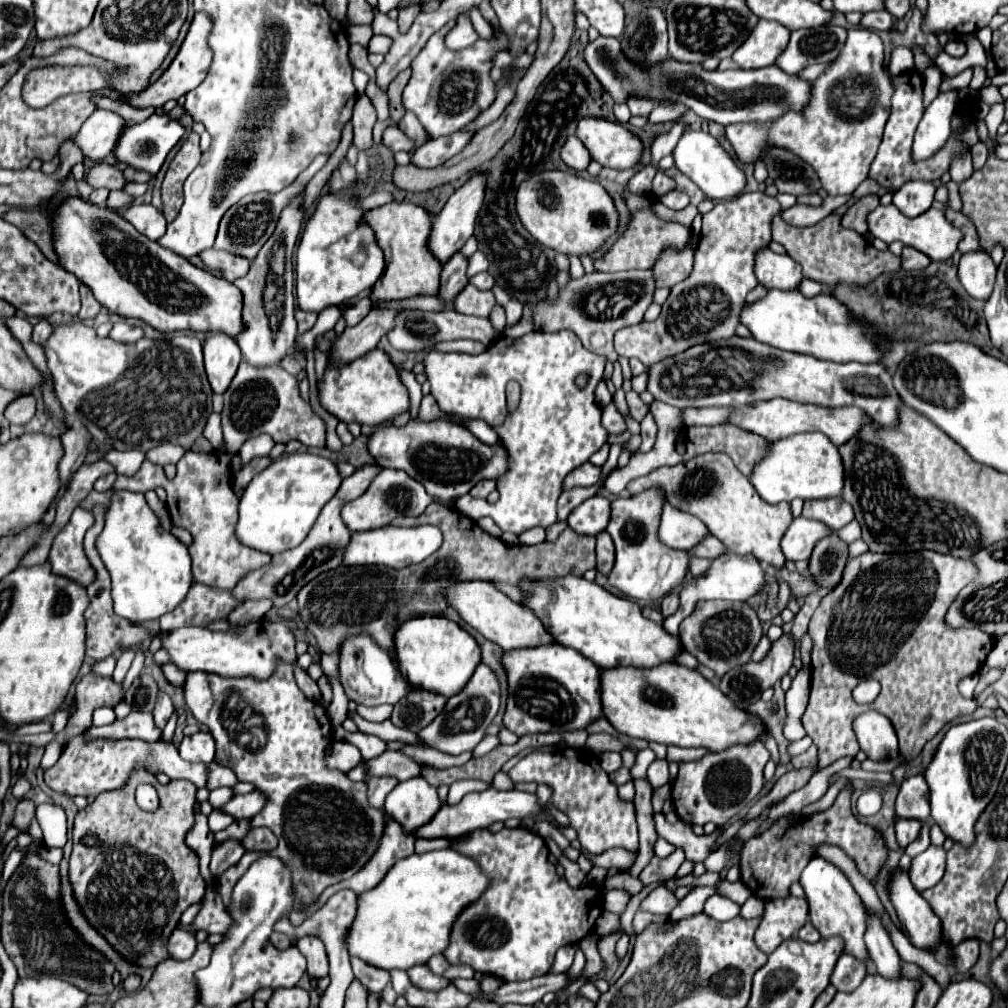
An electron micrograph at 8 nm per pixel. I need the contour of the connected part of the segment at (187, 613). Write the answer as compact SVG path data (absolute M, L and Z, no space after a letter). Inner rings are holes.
M195 583L187 593L187 601L183 601L183 605L179 605L179 609L165 613L161 617L161 629L171 631L171 629L183 627L183 625L207 627L209 623L213 623L217 619L227 619L229 613L235 607L239 607L241 603L243 601L235 599L231 591Z

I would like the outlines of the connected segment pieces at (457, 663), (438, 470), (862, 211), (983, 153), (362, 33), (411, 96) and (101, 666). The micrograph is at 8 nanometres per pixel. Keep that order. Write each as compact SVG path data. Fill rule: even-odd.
M439 615L415 617L403 623L395 633L395 651L401 673L411 687L433 691L445 697L463 691L473 677L475 667L481 663L479 643L459 623Z
M411 419L405 427L381 427L369 437L369 451L375 463L403 469L419 483L423 483L427 493L439 501L455 501L469 493L469 489L479 481L499 479L499 475L505 475L509 469L509 455L501 441L487 445L463 425L451 421Z
M875 194L862 197L857 203L853 203L853 205L845 211L845 215L843 215L843 219L841 219L841 225L847 227L847 229L855 229L857 233L865 235L865 233L867 233L865 217L867 217L869 210L875 209L879 204L880 197Z
M980 141L971 148L973 169L979 170L983 168L988 159L988 149L985 144Z
M355 25L347 29L348 41L350 44L359 43L363 45L366 49L369 40L373 36L371 25Z
M455 21L443 25L437 33L429 37L421 53L413 59L413 75L403 91L403 107L417 115L421 125L427 129L429 137L443 137L463 129L479 113L483 113L495 99L495 83L489 77L491 59L495 51L507 49L507 35L503 31L495 33L491 41L475 41L463 51L451 51L445 47L445 35L455 25ZM457 111L457 113L447 113Z
M107 657L103 661L97 661L91 669L93 675L113 675L113 669L115 669L115 657Z

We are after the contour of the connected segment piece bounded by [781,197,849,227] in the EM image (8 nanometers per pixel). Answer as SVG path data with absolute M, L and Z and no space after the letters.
M827 197L821 207L811 207L811 205L795 203L793 207L785 209L785 211L781 213L781 217L783 217L783 221L787 221L789 225L809 227L809 225L815 225L815 223L819 223L821 219L825 219L833 209L841 207L845 201L849 201L849 197Z

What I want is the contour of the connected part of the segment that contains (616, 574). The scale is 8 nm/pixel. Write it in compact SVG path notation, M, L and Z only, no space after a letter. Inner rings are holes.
M657 487L647 493L639 493L627 499L611 501L611 519L607 525L607 533L615 543L615 567L609 573L609 583L623 591L627 597L655 601L665 597L673 587L677 587L687 575L687 559L689 551L667 549L657 539L659 527L659 509L663 505L663 497Z

